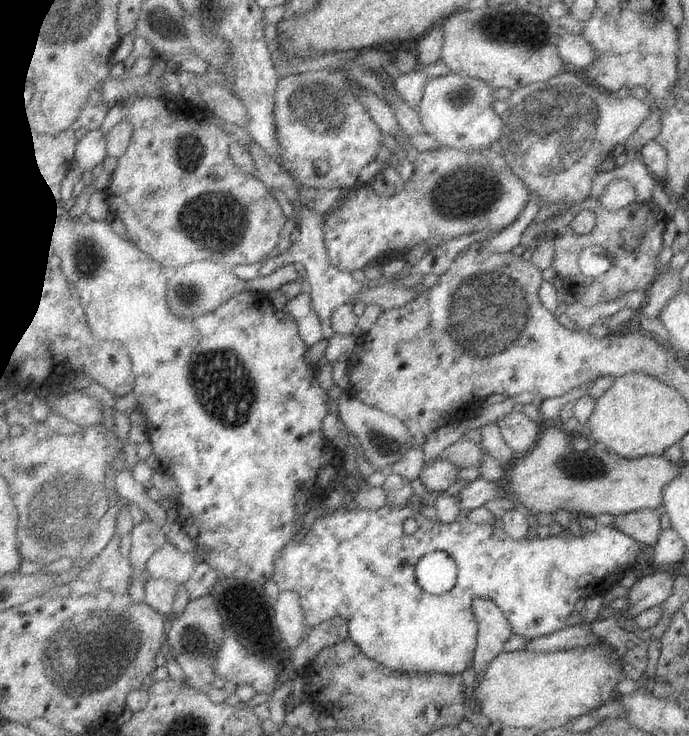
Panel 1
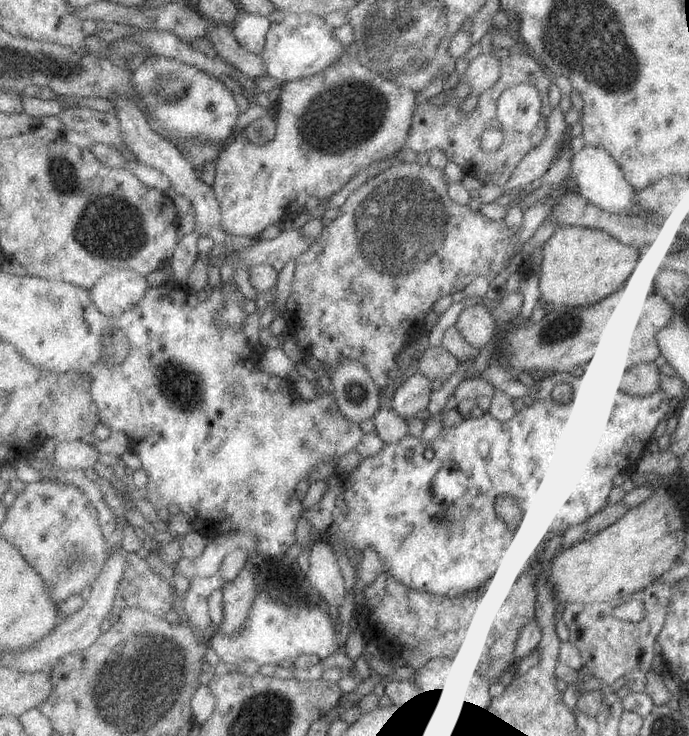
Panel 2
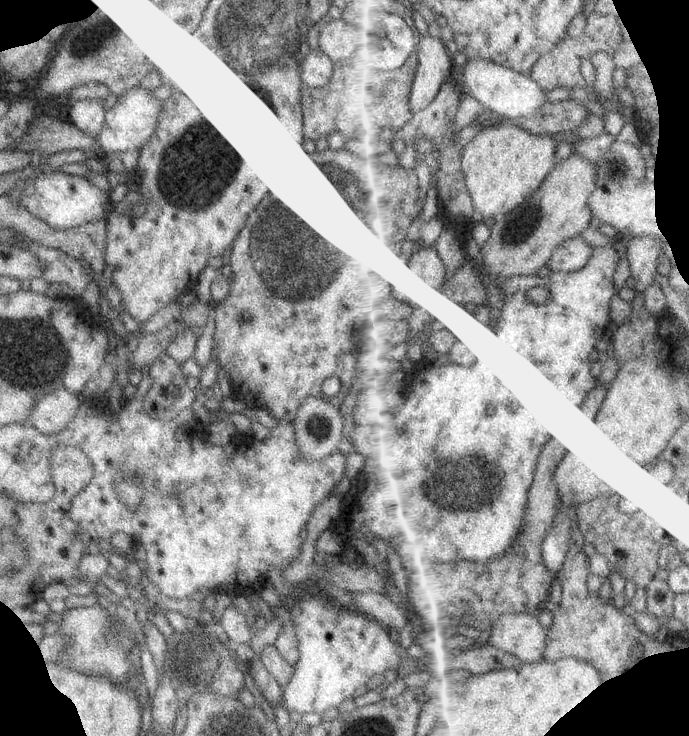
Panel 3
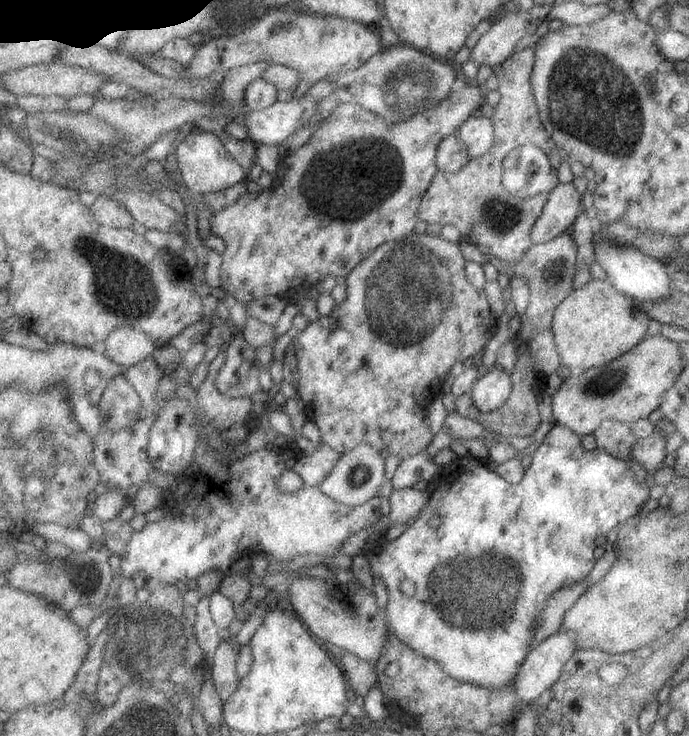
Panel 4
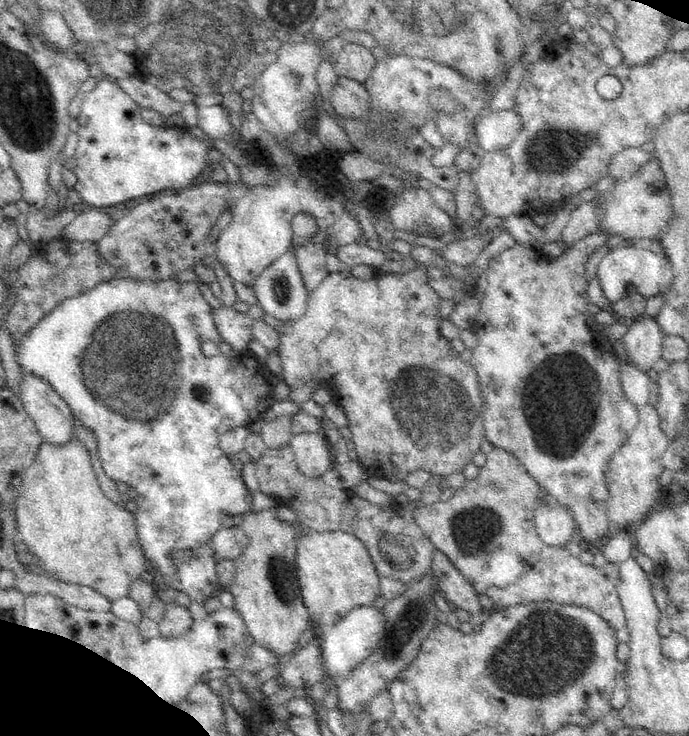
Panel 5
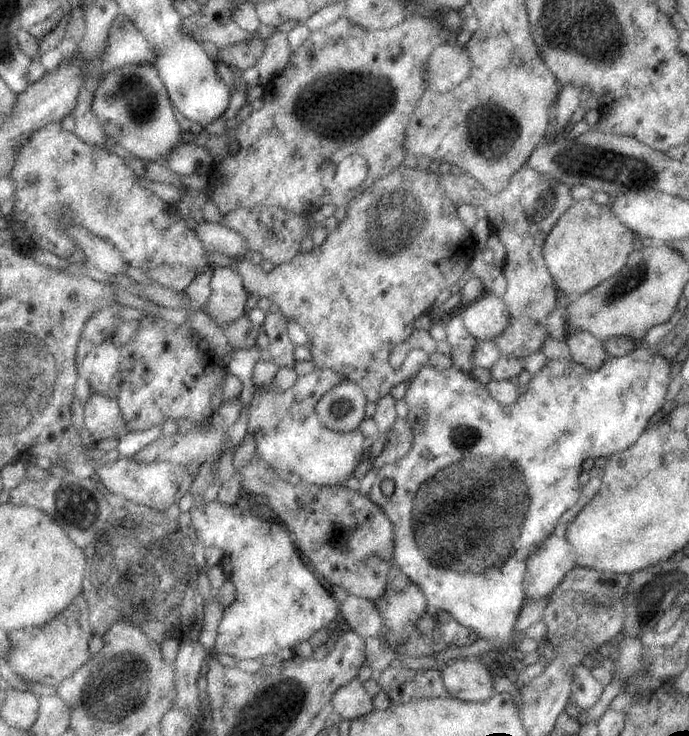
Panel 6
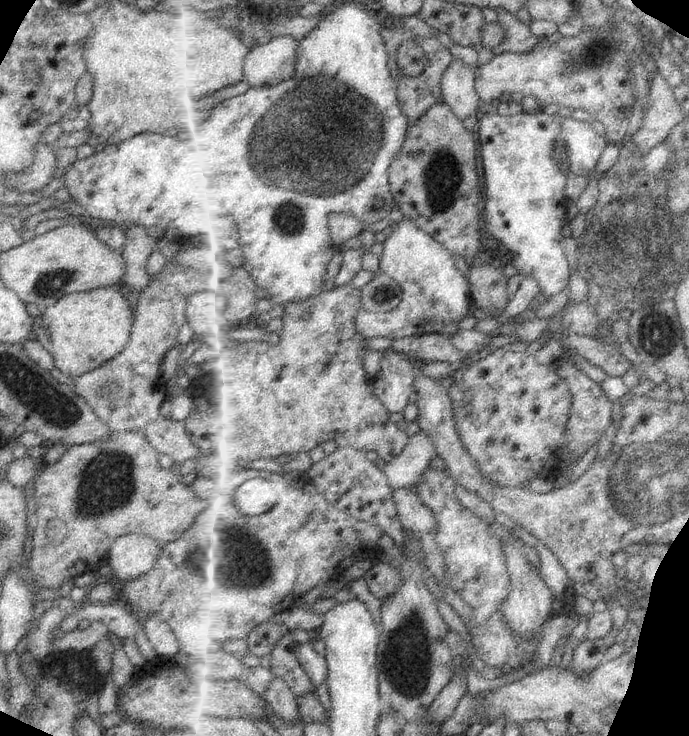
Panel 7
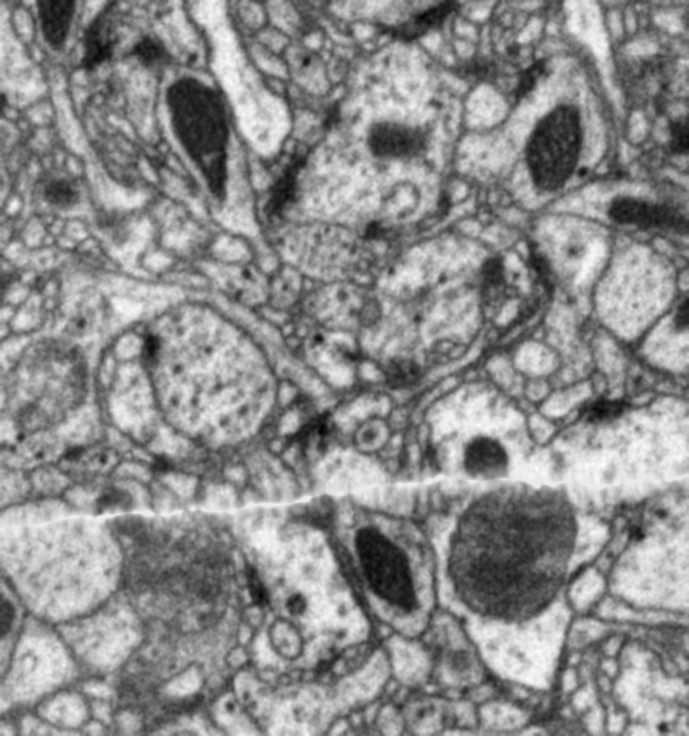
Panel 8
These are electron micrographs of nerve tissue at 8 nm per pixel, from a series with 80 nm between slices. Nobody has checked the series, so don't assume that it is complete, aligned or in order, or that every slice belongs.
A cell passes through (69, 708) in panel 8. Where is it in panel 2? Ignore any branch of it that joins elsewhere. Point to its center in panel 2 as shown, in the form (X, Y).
(7, 734)

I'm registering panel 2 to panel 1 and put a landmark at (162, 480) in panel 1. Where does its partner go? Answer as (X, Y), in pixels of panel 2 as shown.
(158, 493)

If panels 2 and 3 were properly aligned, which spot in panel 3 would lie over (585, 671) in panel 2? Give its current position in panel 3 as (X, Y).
(624, 570)

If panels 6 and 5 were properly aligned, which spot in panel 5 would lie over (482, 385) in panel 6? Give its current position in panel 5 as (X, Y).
(247, 426)

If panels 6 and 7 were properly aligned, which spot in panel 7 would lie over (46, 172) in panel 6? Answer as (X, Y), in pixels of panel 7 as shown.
(524, 644)

